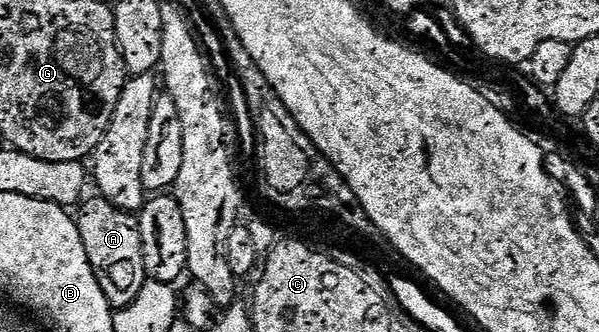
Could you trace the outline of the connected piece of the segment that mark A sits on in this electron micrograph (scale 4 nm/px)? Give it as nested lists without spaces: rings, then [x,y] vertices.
[[[88,196],[78,206],[77,224],[81,243],[85,243],[85,255],[89,255],[89,263],[101,283],[101,291],[105,291],[105,299],[109,299],[112,310],[118,311],[133,303],[149,280],[145,271],[145,255],[141,251],[139,219],[136,214],[118,209],[106,197],[94,196]]]

